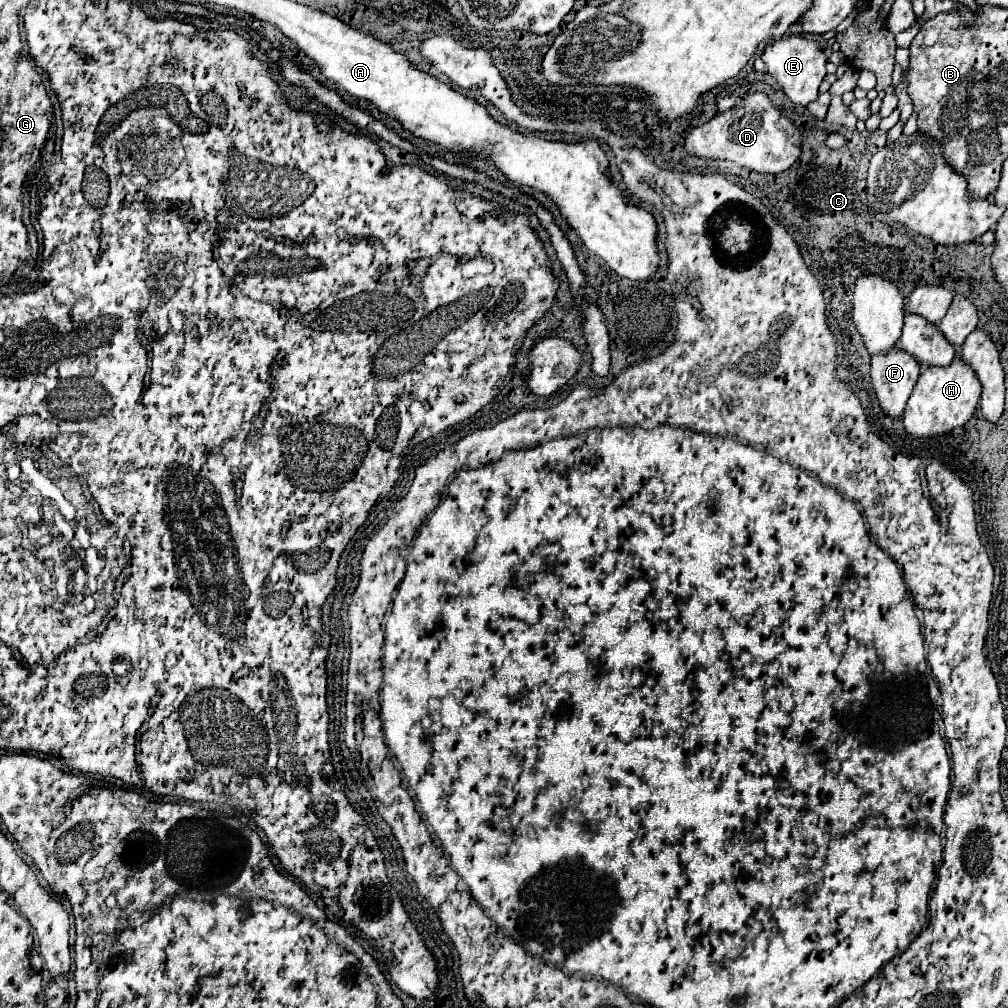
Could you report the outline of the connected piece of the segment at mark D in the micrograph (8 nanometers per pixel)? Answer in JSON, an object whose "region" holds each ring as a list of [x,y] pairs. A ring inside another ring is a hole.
{"region":[[[750,93],[736,107],[718,113],[708,123],[696,127],[686,139],[686,151],[696,157],[728,159],[760,173],[780,173],[792,167],[802,153],[802,133],[784,117],[766,93]]]}

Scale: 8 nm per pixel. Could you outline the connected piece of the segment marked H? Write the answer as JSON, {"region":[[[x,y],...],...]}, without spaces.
{"region":[[[958,355],[948,367],[926,367],[912,391],[906,409],[904,409],[904,427],[912,437],[930,437],[944,435],[956,427],[962,427],[974,413],[980,399],[980,381],[976,381],[976,373],[972,367],[964,363]]]}

